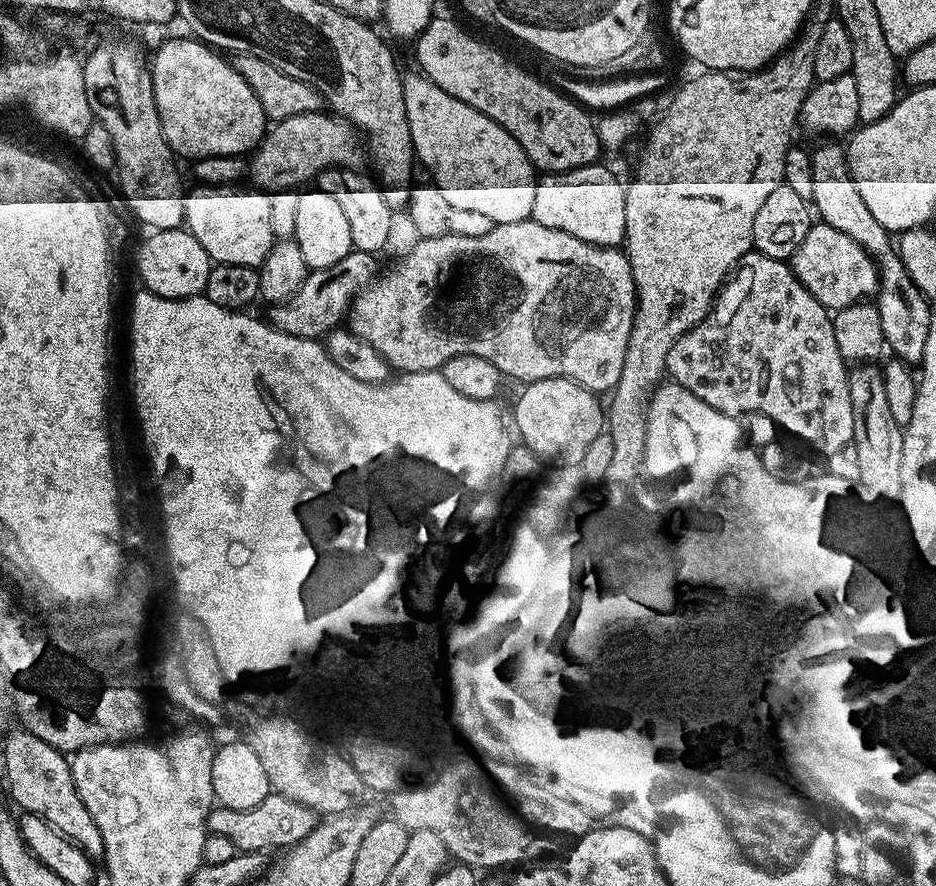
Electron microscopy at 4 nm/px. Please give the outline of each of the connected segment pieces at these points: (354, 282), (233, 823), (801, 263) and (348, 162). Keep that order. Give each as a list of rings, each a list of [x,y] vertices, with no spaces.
[[[353,250],[346,258],[342,258],[342,262],[334,262],[334,266],[311,269],[302,286],[298,286],[292,297],[267,309],[269,311],[267,319],[272,327],[282,334],[290,334],[303,340],[319,341],[331,330],[341,327],[349,308],[352,307],[352,299],[377,275],[376,260],[377,257],[371,252]]]
[[[269,794],[266,798],[262,798],[262,802],[258,802],[258,806],[250,806],[250,810],[213,807],[208,813],[206,828],[208,832],[214,834],[226,834],[226,838],[230,838],[230,842],[234,842],[234,846],[239,851],[272,854],[302,842],[306,834],[315,830],[317,823],[317,813],[306,805],[294,802],[286,796]]]
[[[823,222],[813,223],[806,238],[802,238],[802,246],[793,254],[790,267],[798,282],[829,310],[859,304],[865,298],[875,297],[880,290],[880,269],[870,253],[858,246],[850,234],[842,234],[842,230],[834,230],[834,226]]]
[[[324,110],[277,120],[251,153],[246,164],[247,179],[252,179],[253,189],[271,194],[299,189],[304,186],[299,184],[315,181],[323,168],[355,169],[360,152],[362,156],[362,144],[356,139],[357,133],[347,119]]]

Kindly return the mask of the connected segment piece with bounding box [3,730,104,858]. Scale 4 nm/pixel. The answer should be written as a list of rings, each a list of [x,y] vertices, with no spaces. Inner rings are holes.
[[[23,730],[9,731],[3,740],[4,776],[8,779],[8,792],[12,795],[13,802],[24,808],[20,810],[27,815],[42,818],[47,824],[54,826],[54,830],[74,841],[87,856],[103,857],[102,834],[98,834],[98,826],[94,826],[90,810],[86,810],[82,798],[78,798],[69,757]]]

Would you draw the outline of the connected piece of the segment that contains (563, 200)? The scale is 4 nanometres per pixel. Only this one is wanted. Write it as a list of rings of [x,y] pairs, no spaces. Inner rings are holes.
[[[597,162],[595,164],[587,164],[581,168],[574,168],[570,172],[561,172],[559,174],[548,174],[543,178],[537,179],[536,189],[534,190],[534,210],[531,214],[531,219],[537,220],[542,226],[550,226],[550,230],[562,230],[574,234],[574,238],[582,238],[582,242],[593,244],[599,248],[620,248],[624,242],[624,235],[626,234],[626,184],[622,179],[619,180],[610,169],[604,165],[604,162]]]

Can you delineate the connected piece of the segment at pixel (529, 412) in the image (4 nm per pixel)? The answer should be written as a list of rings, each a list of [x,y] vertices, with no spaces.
[[[542,378],[525,383],[516,400],[516,428],[520,431],[523,447],[530,449],[541,460],[552,466],[580,466],[590,450],[594,438],[598,438],[606,428],[606,412],[599,404],[597,393],[584,388],[568,378]]]

